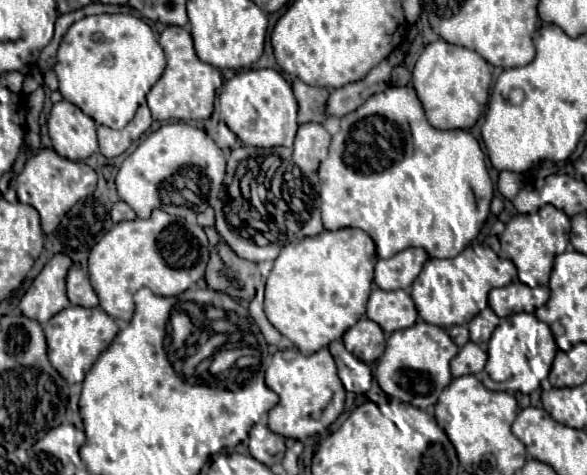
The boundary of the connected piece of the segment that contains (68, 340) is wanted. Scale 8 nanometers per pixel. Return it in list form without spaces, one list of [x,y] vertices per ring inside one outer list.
[[[71,305],[61,313],[57,313],[55,317],[51,317],[43,325],[43,331],[47,337],[47,351],[51,365],[61,373],[61,377],[65,377],[65,381],[69,381],[69,385],[75,385],[83,381],[85,373],[91,369],[97,357],[111,345],[111,341],[119,331],[119,325],[101,307],[85,309]]]

